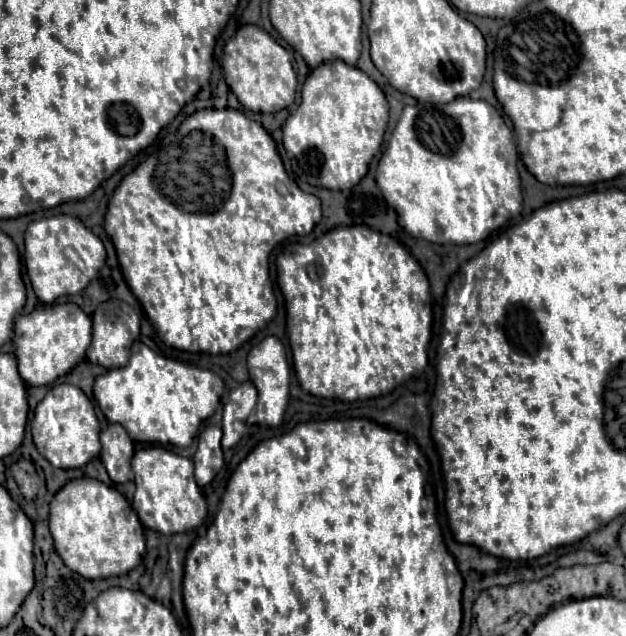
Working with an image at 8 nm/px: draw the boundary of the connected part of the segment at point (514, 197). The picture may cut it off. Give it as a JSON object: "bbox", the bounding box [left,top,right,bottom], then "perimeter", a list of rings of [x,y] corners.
{"bbox":[376,97,522,245],"perimeter":[[[458,97],[446,105],[432,105],[432,103],[418,103],[414,107],[404,107],[394,131],[392,131],[392,137],[386,145],[386,151],[382,153],[382,159],[378,163],[378,169],[376,169],[376,185],[378,189],[382,191],[386,203],[396,211],[398,215],[398,225],[412,237],[420,237],[420,239],[426,239],[426,241],[432,241],[432,243],[440,243],[440,245],[452,245],[452,243],[458,243],[458,245],[466,245],[466,243],[478,243],[478,241],[484,241],[492,231],[500,229],[508,219],[516,217],[522,209],[522,189],[520,183],[520,175],[518,175],[518,169],[516,169],[516,161],[518,161],[518,151],[516,149],[516,143],[514,143],[514,133],[506,127],[502,115],[486,101],[476,101],[476,99],[470,99],[470,97]]]}

